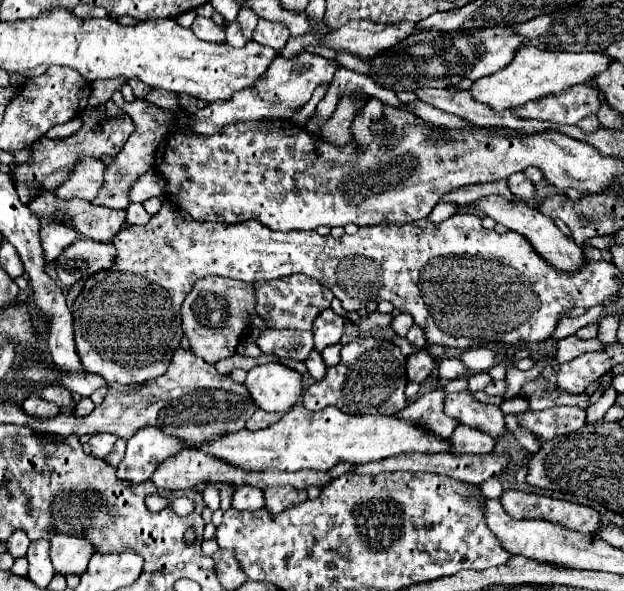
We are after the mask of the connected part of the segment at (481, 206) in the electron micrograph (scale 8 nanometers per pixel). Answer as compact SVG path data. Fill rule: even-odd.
M488 196L488 198L482 198L476 202L478 210L482 210L484 214L488 214L490 218L494 218L498 224L504 224L508 230L516 232L516 234L522 234L530 244L532 248L552 266L556 268L558 272L566 272L566 274L572 274L576 270L580 270L586 262L582 250L574 244L572 238L566 238L558 228L556 224L552 222L552 218L544 216L540 210L536 208L530 208L528 204L524 202L518 202L518 200L506 200L502 196Z

